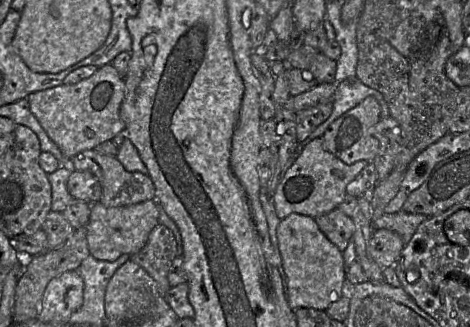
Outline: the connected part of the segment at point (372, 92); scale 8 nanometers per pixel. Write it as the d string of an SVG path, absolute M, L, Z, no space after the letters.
M357 77L346 79L337 83L331 115L328 119L322 122L305 141L298 143L296 152L300 153L308 142L323 136L324 132L332 122L334 122L338 117L343 115L348 110L357 106L368 96L375 97L379 102L381 107L381 118L386 118L389 116L389 108L383 95L379 91L362 83Z

